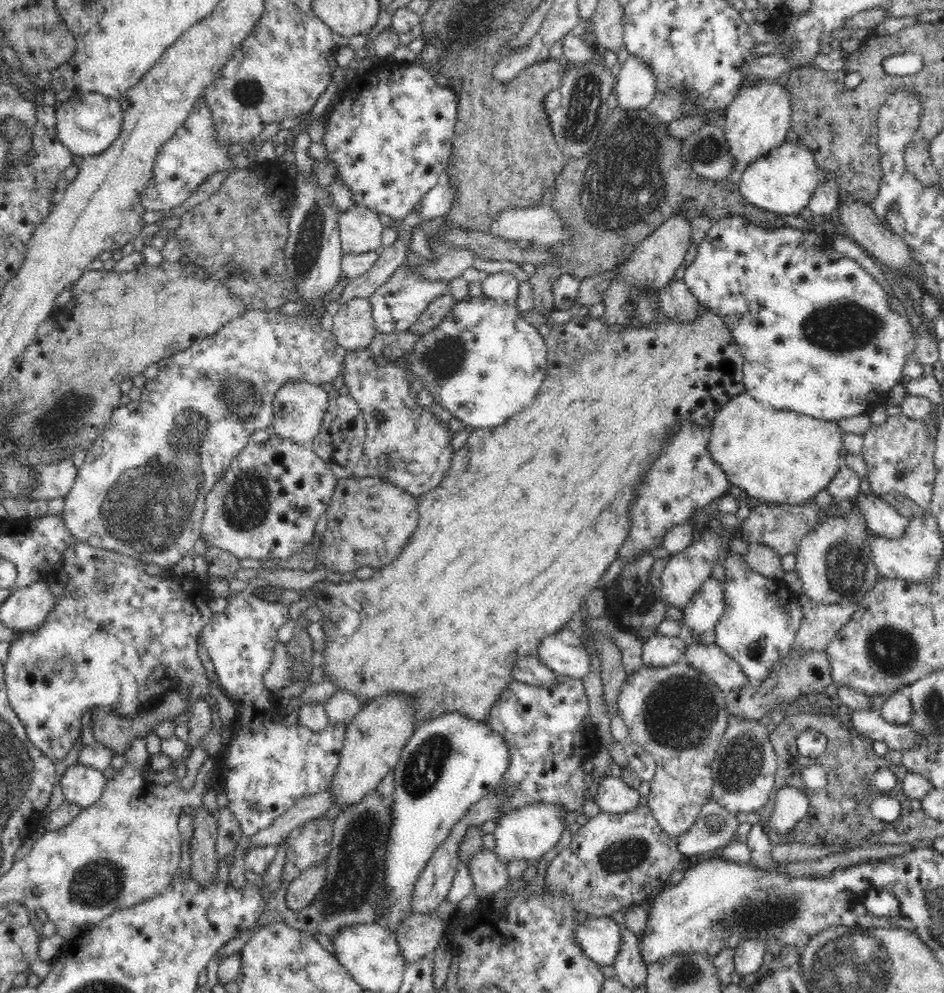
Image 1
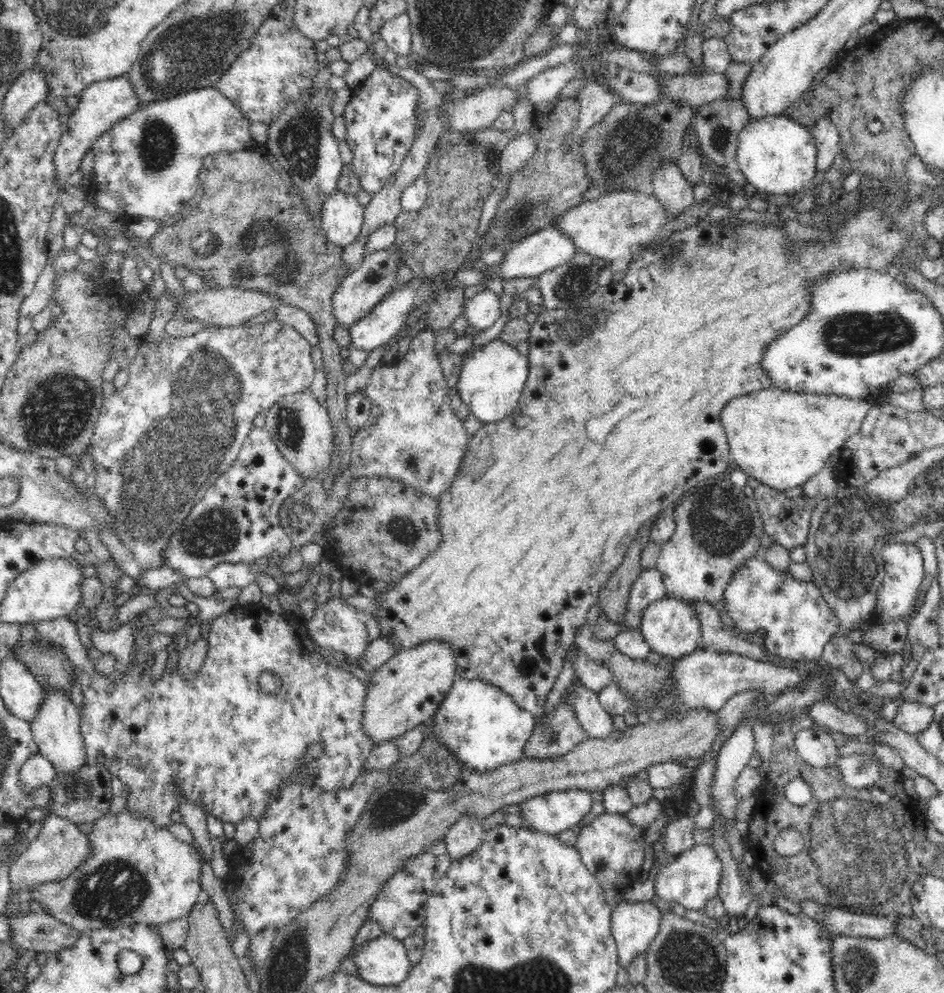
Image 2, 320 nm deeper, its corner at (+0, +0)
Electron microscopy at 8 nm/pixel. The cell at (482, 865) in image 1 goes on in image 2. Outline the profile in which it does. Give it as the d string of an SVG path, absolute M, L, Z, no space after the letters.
M468 815L461 816L452 824L444 839L447 851L453 860L468 856L479 844L482 844L487 831L483 825L485 821L478 816Z

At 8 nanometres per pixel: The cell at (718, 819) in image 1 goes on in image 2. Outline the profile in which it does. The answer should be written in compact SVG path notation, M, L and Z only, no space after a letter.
M692 812L685 813L666 826L666 832L662 836L661 846L667 855L672 858L695 845L692 831L696 828Z

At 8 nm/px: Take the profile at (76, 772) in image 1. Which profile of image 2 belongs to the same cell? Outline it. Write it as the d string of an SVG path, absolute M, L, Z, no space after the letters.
M60 689L46 690L44 700L38 709L34 720L31 720L31 730L39 753L44 755L54 766L58 778L64 779L72 773L77 773L82 765L87 764L86 744L81 732L80 713L70 696Z

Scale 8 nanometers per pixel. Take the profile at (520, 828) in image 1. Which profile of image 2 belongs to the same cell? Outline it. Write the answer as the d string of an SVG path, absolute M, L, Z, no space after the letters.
M566 789L552 791L543 795L534 796L521 804L520 815L523 825L534 828L534 831L559 835L563 830L574 828L592 808L592 793L582 789Z

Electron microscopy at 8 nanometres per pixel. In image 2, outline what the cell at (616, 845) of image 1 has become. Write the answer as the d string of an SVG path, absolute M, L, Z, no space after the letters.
M604 812L595 817L579 832L575 847L604 890L613 888L624 894L632 884L640 881L646 852L645 829L634 826L623 814Z

